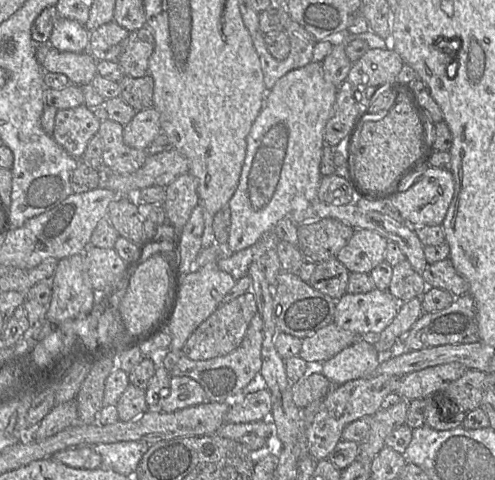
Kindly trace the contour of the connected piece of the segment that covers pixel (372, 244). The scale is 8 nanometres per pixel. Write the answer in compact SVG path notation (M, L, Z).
M355 229L349 242L338 252L336 259L349 272L369 274L385 261L389 240L375 231Z

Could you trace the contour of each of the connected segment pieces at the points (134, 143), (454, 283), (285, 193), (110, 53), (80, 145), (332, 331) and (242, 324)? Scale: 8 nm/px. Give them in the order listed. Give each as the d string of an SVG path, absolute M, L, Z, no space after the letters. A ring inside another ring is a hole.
M152 106L137 112L124 126L123 141L131 148L147 150L161 132L159 112Z
M449 258L428 264L422 276L427 287L444 289L455 297L467 294L469 291L468 281L455 270Z
M310 62L292 70L266 92L264 105L246 139L246 155L238 187L227 206L231 223L226 252L235 253L253 246L264 235L270 234L280 220L290 217L295 210L307 209L311 201L318 199L324 131L333 113L339 88L324 78L322 66L322 62Z
M110 21L89 33L88 52L97 60L117 61L130 32Z
M85 105L58 110L52 137L70 156L81 160L101 123Z
M332 322L319 329L313 336L302 339L298 356L310 366L317 367L360 339L363 337Z
M251 290L219 307L190 335L181 351L191 360L210 360L237 349L243 341L249 324L258 313L255 295Z

